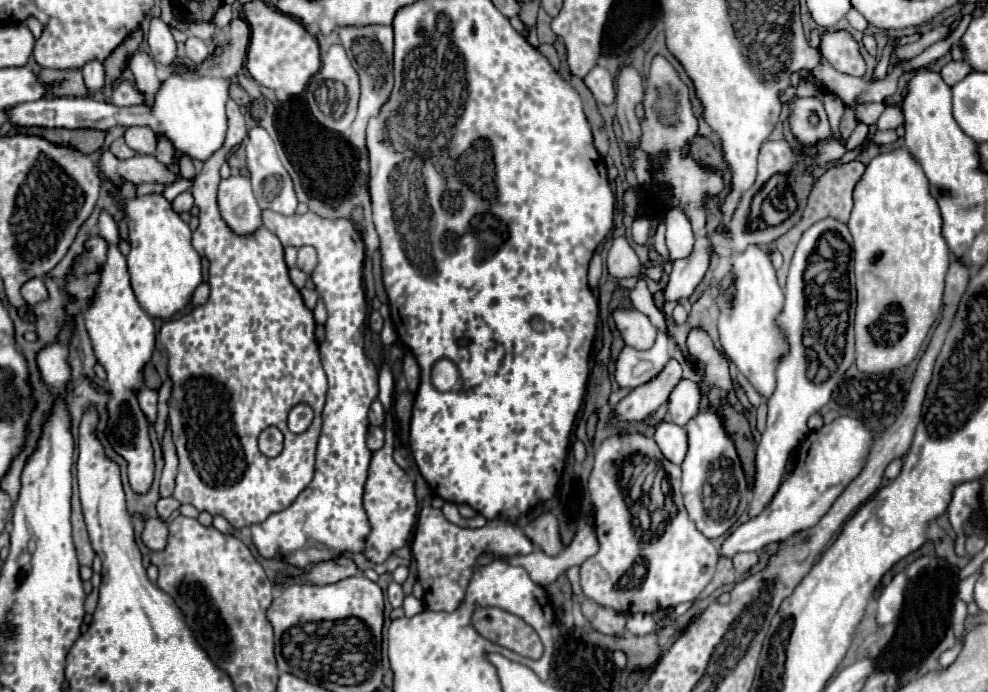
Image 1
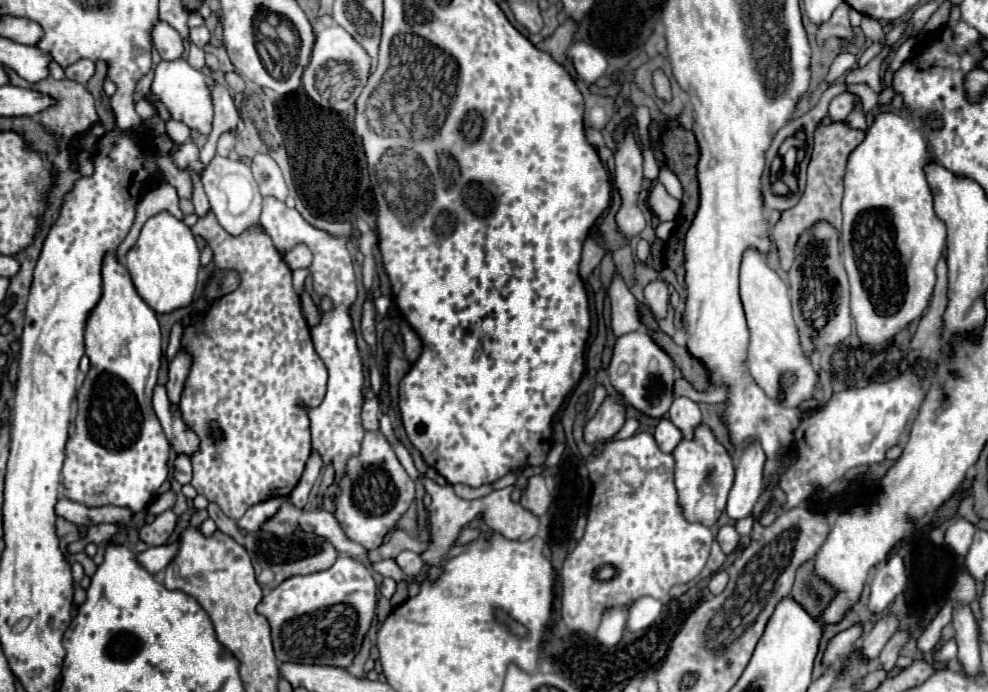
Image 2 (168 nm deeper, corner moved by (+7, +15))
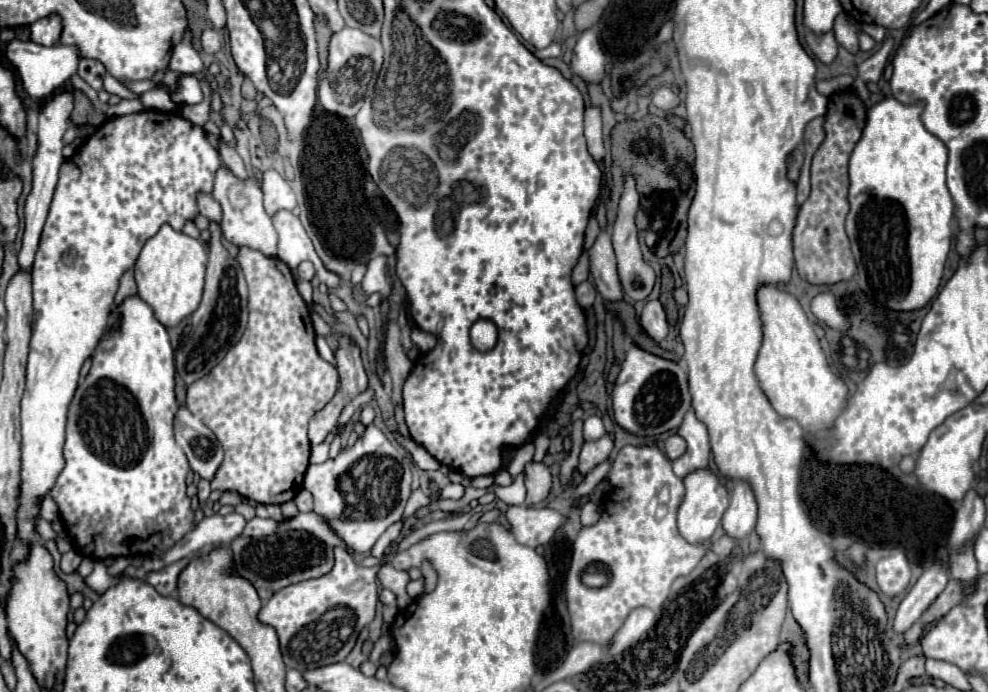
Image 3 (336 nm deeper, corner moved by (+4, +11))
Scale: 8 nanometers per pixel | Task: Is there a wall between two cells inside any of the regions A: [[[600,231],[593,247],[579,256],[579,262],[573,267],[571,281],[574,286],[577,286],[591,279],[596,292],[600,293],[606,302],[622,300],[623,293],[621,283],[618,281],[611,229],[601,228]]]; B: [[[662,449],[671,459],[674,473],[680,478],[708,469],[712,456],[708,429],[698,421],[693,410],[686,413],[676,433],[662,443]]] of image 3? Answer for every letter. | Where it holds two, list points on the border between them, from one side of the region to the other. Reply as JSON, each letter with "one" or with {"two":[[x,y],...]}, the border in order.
{"A":{"two":[[585,251],[588,257],[589,275],[591,278]]},"B":{"two":[[675,433],[684,440],[686,448],[672,462]]}}

